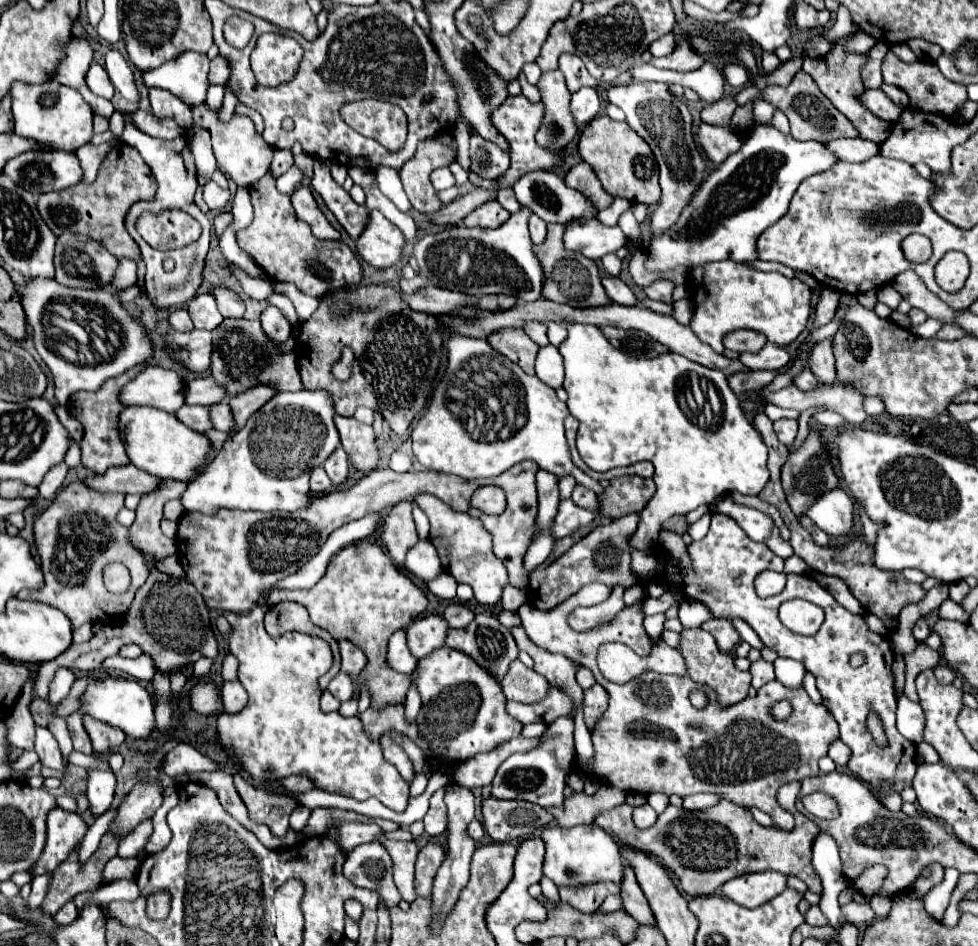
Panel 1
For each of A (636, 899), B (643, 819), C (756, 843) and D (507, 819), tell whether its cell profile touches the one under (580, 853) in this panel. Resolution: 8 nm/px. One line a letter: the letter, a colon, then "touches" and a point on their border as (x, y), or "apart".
A: touches (622, 873)
B: apart
C: touches (608, 832)
D: touches (545, 827)

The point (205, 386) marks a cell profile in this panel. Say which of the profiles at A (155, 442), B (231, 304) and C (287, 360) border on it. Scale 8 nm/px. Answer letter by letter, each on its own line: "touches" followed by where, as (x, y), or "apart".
A: apart
B: apart
C: touches (218, 383)

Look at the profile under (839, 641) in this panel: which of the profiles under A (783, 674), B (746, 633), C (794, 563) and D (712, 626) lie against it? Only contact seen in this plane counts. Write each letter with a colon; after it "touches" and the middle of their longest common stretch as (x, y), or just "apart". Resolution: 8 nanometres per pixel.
A: touches (793, 660)
B: touches (751, 628)
C: touches (798, 573)
D: touches (722, 618)

